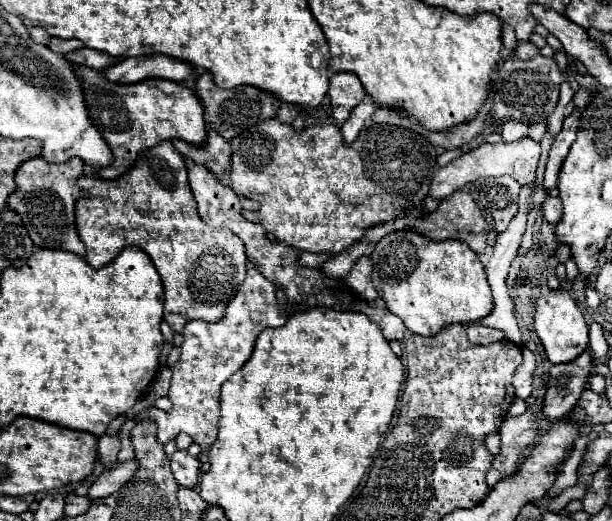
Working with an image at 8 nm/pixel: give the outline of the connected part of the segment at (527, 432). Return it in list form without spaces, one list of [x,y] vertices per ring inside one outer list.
[[[527,409],[519,417],[505,417],[499,429],[501,435],[501,453],[495,455],[495,461],[487,473],[487,483],[493,489],[501,479],[511,477],[521,461],[525,459],[523,453],[531,451],[537,445],[539,435],[537,417],[531,409]]]

